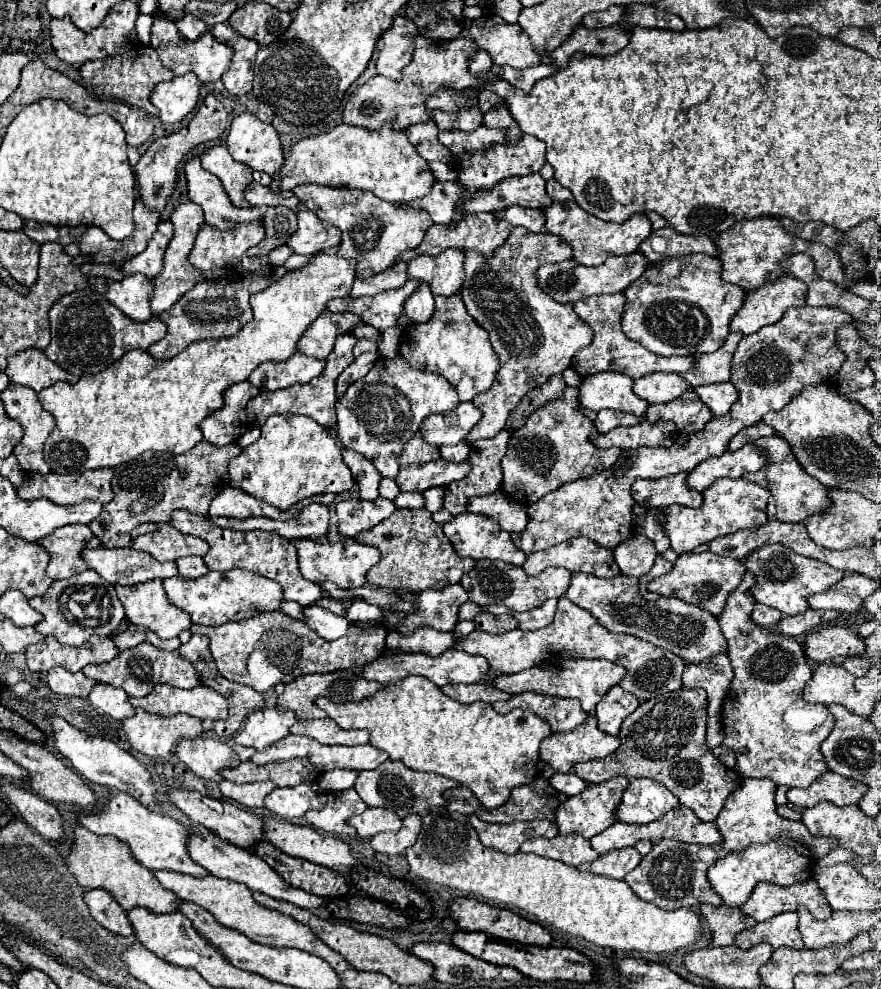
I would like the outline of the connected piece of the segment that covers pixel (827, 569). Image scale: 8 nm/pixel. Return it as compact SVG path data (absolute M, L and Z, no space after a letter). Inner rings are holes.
M764 545L764 549L758 549L756 553L750 553L744 559L744 567L756 579L756 583L752 585L752 591L750 591L754 601L774 607L782 615L798 615L798 613L806 611L808 595L822 593L844 577L844 571L838 571L838 569L830 567L828 563L792 553L792 549L788 549L786 545Z

